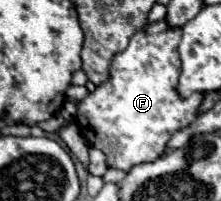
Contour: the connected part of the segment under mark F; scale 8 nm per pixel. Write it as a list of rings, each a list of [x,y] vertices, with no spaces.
[[[167,20],[147,22],[141,30],[137,30],[131,36],[129,46],[113,56],[109,66],[109,80],[99,84],[95,92],[89,92],[81,102],[77,102],[75,122],[81,134],[85,136],[85,140],[89,142],[89,146],[95,146],[105,154],[109,168],[127,170],[135,164],[157,160],[159,156],[163,156],[171,136],[177,130],[191,124],[191,120],[195,120],[199,106],[203,102],[203,94],[195,92],[189,98],[181,98],[177,92],[177,82],[181,74],[181,58],[177,52],[179,40],[181,40],[179,26],[169,26]]]

